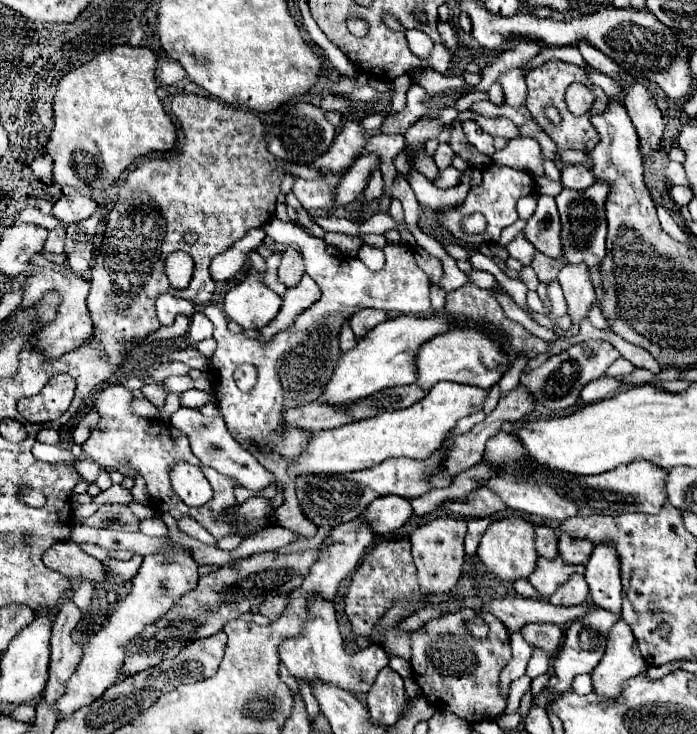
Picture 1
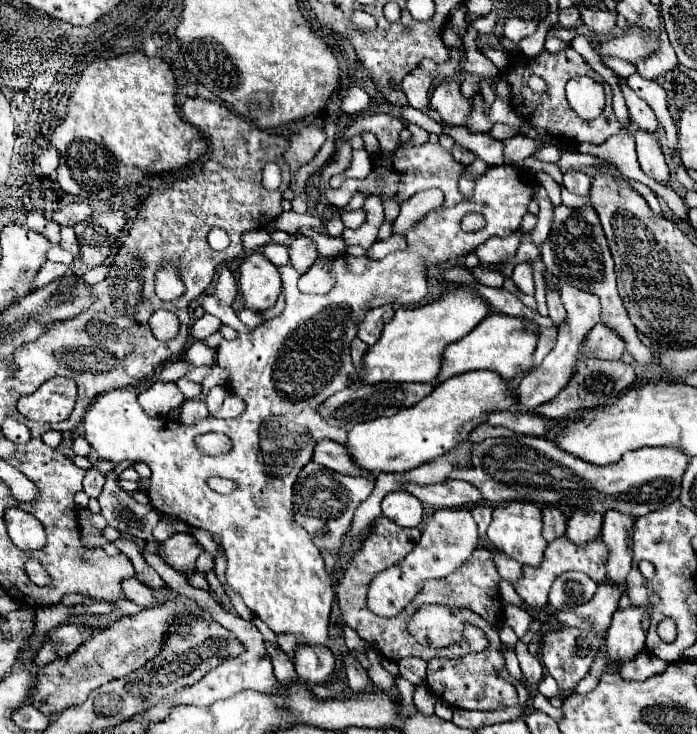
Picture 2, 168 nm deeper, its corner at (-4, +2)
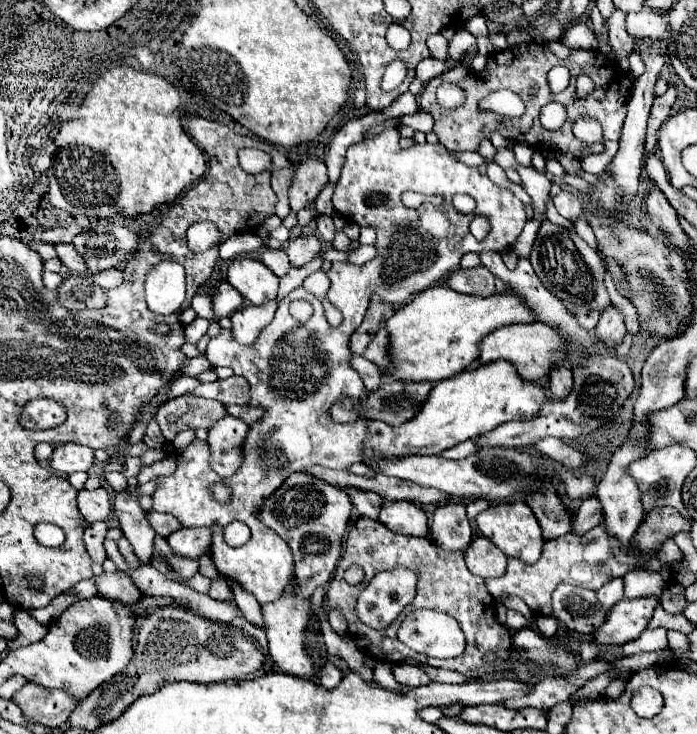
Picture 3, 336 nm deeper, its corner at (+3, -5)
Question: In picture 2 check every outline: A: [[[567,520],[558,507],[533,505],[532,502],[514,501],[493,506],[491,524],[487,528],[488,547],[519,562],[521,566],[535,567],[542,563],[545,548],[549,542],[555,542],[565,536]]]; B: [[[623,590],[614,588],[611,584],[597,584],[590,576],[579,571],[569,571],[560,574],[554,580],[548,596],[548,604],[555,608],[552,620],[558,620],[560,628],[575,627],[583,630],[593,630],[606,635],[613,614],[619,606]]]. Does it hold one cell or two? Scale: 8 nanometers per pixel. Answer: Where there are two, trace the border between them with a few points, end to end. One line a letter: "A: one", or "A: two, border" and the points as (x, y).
A: two, border (541, 507), (541, 535), (548, 542)
B: two, border (599, 585), (589, 600), (570, 608), (556, 610)

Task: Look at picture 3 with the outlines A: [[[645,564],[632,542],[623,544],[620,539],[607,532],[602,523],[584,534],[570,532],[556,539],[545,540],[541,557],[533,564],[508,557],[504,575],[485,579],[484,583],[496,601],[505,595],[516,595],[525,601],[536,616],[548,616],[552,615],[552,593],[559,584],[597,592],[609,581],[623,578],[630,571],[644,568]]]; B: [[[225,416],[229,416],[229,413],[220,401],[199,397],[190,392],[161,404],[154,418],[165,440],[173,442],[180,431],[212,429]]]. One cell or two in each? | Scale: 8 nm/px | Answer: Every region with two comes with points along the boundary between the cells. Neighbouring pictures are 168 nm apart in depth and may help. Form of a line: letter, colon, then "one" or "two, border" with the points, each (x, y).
A: one
B: one

